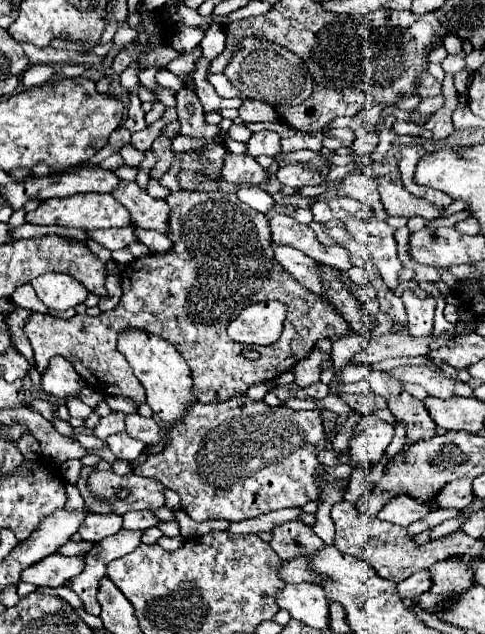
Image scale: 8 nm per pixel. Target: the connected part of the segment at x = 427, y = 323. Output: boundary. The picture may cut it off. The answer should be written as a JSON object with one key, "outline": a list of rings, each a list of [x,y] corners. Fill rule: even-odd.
{"outline":[[[404,291],[402,301],[406,305],[410,333],[416,335],[416,337],[430,335],[432,329],[434,329],[434,307],[436,307],[434,297],[420,299],[412,291]]]}

